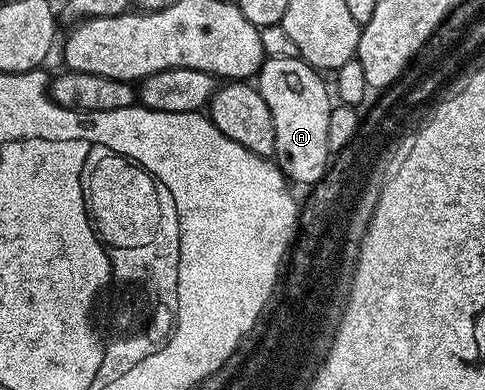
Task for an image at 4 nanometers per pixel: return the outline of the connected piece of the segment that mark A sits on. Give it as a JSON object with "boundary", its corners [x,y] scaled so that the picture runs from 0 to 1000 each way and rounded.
{"boundary":[[[555,144],[536,167],[532,223],[540,251],[548,251],[548,272],[557,272],[557,303],[565,303],[565,418],[604,474],[652,474],[678,438],[672,331],[689,272],[678,218],[668,215],[658,182],[619,144]]]}

